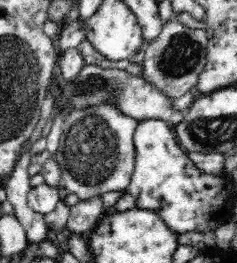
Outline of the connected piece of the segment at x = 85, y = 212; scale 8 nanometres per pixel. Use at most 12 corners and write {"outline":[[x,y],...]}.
{"outline":[[100,194],[70,208],[66,227],[81,235],[105,213]]}

